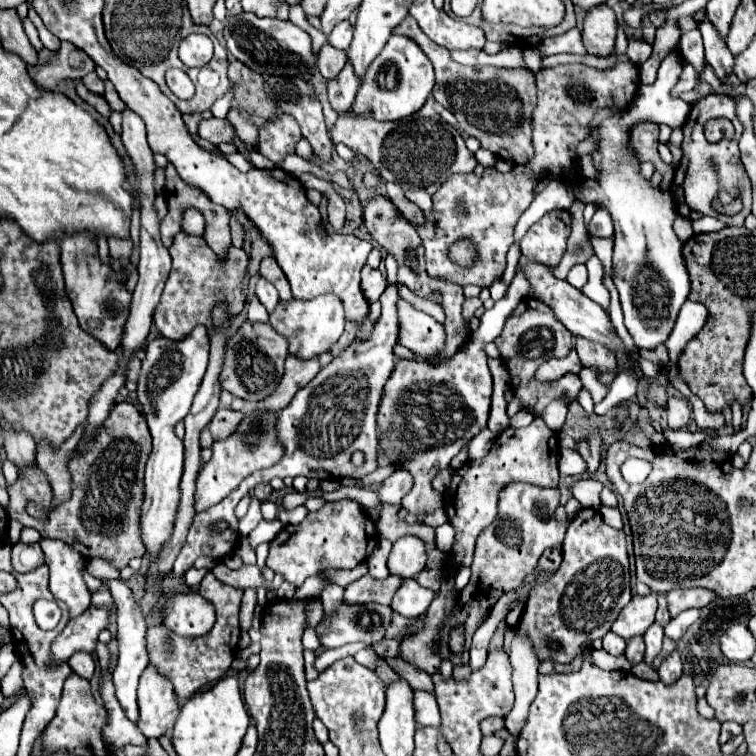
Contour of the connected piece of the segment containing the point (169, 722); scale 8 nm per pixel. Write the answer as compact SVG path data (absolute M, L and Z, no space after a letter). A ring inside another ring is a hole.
M147 666L147 670L139 678L137 702L137 728L145 738L161 738L169 728L173 728L179 714L177 698L173 694L171 682L163 678L153 666Z

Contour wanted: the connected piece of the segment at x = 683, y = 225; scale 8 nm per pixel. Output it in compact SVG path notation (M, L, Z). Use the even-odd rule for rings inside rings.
M677 216L677 218L675 218L673 230L675 230L675 234L677 234L677 238L679 238L681 242L687 242L687 240L693 236L691 222L689 222L687 218L683 218L683 216Z

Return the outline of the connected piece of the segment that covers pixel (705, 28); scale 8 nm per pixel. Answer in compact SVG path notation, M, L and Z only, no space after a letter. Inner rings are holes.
M707 14L699 22L699 30L701 30L703 42L705 42L705 58L715 68L715 74L721 78L721 82L725 82L725 76L731 72L731 66L733 66L733 56L729 54L727 44L723 42L723 38L719 38L719 34L717 34L715 26L711 26L711 20L707 18Z

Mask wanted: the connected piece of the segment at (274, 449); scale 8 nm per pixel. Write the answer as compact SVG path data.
M249 410L241 426L233 436L223 442L213 442L213 456L211 460L199 470L197 488L195 488L195 514L219 504L225 496L229 496L243 478L253 474L255 470L273 466L281 456L283 448L275 440L275 420L277 414L263 412L263 410Z

